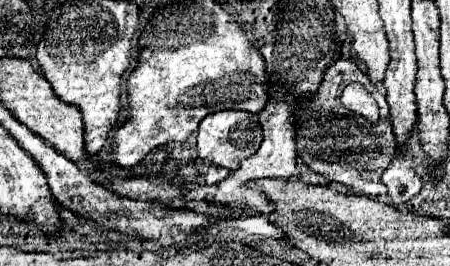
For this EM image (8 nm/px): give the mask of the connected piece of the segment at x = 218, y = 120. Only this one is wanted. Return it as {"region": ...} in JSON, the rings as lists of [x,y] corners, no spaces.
{"region":[[[222,110],[206,116],[200,122],[197,136],[198,156],[210,164],[236,170],[240,162],[248,156],[252,156],[262,142],[262,128],[256,114],[242,112],[242,110]]]}

